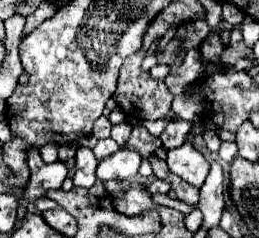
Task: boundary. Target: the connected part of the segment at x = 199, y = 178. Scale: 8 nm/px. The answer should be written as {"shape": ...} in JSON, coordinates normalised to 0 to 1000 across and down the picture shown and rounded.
{"shape":[[[749,508],[741,517],[741,550],[726,559],[710,609],[656,626],[649,634],[649,710],[687,735],[695,752],[726,761],[749,786],[780,786],[803,718],[811,718],[811,685],[788,668],[788,651],[772,634],[749,626],[741,592],[757,567],[780,559],[780,517]]]}

